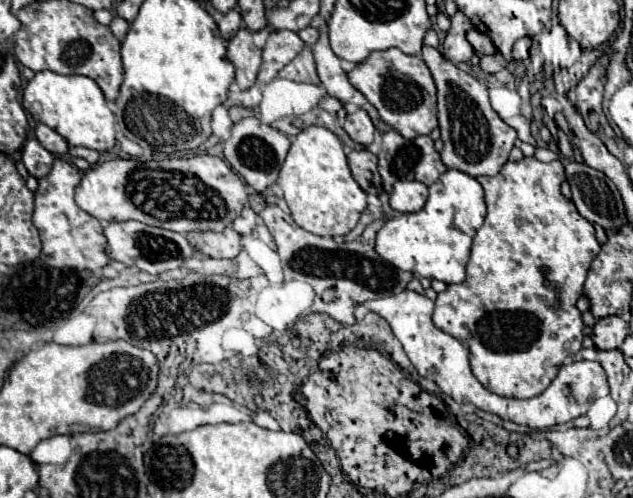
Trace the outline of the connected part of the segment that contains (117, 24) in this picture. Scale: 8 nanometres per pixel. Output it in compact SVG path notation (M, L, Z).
M114 17L114 19L112 19L112 23L110 23L110 29L112 29L112 33L114 33L114 37L116 37L118 41L122 41L122 39L124 39L124 35L126 35L128 27L130 27L130 25L128 25L124 19L120 19L120 17Z

